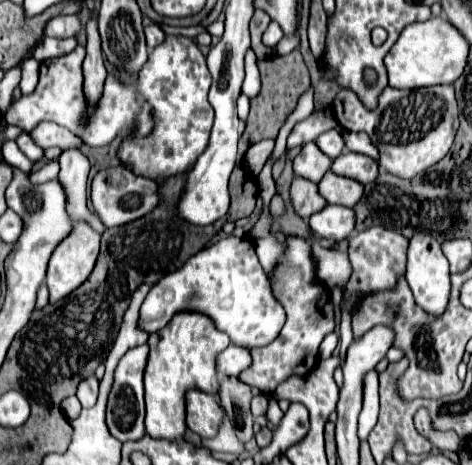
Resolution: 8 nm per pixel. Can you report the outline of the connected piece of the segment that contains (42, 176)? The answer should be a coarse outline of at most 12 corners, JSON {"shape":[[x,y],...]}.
{"shape":[[58,158],[30,172],[36,184],[48,182],[58,176]]}

